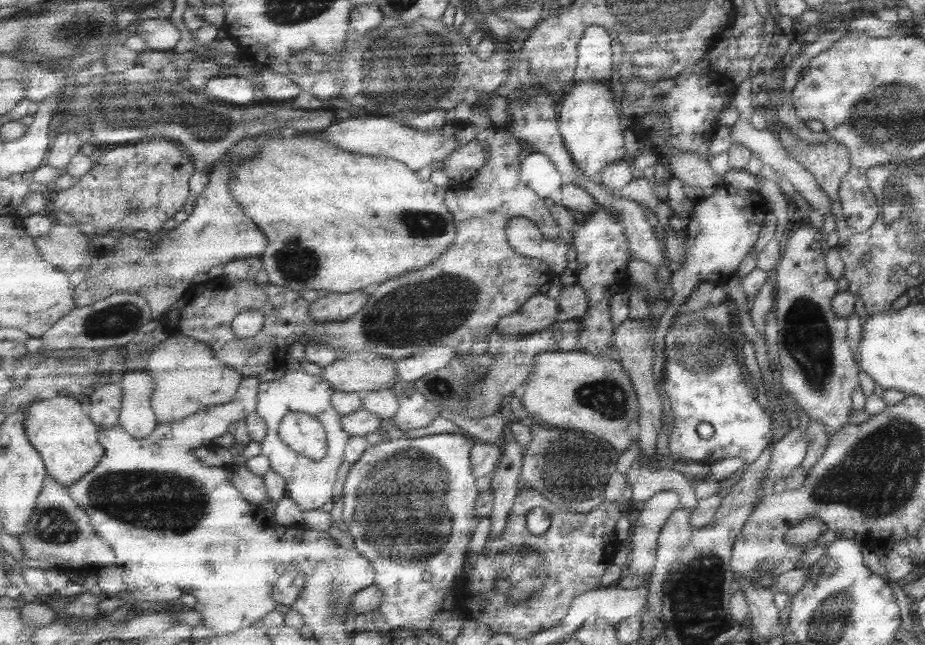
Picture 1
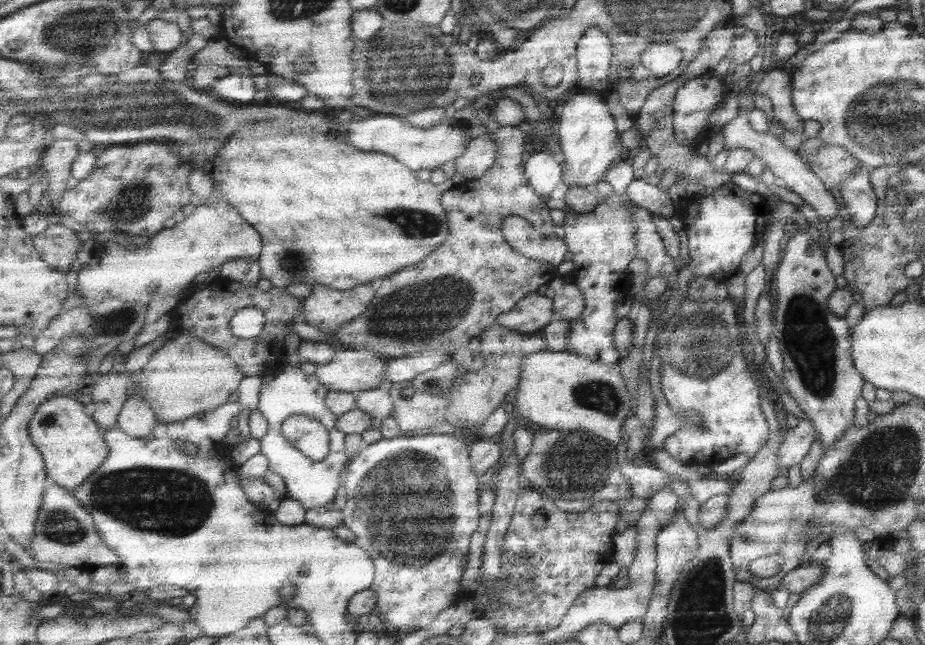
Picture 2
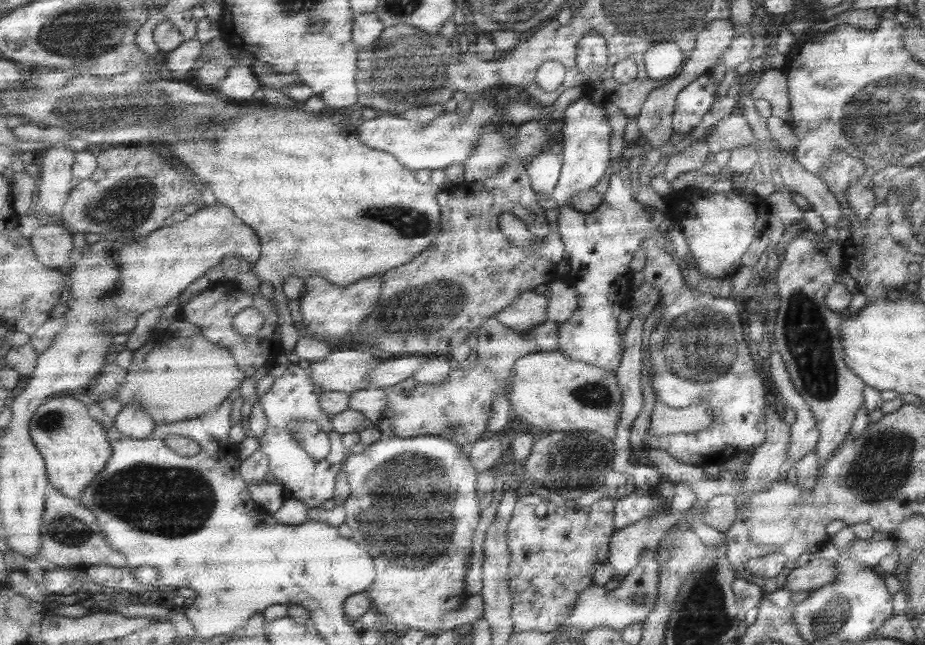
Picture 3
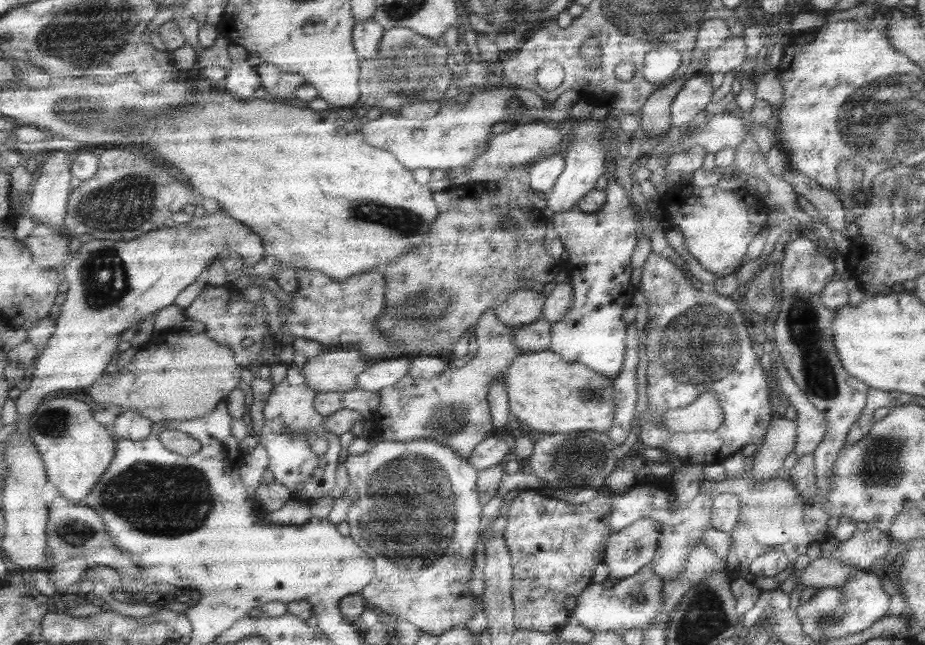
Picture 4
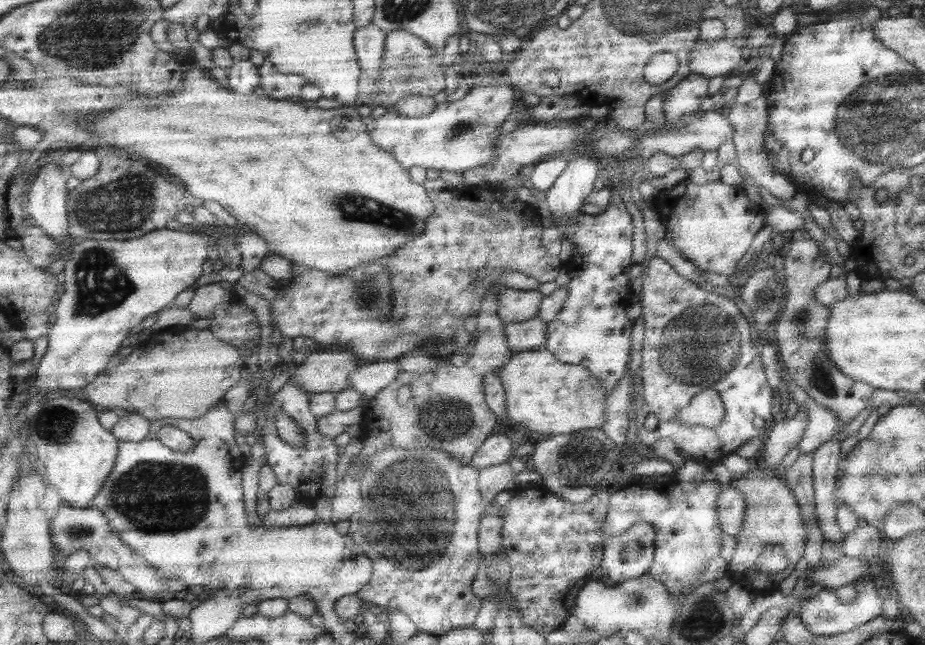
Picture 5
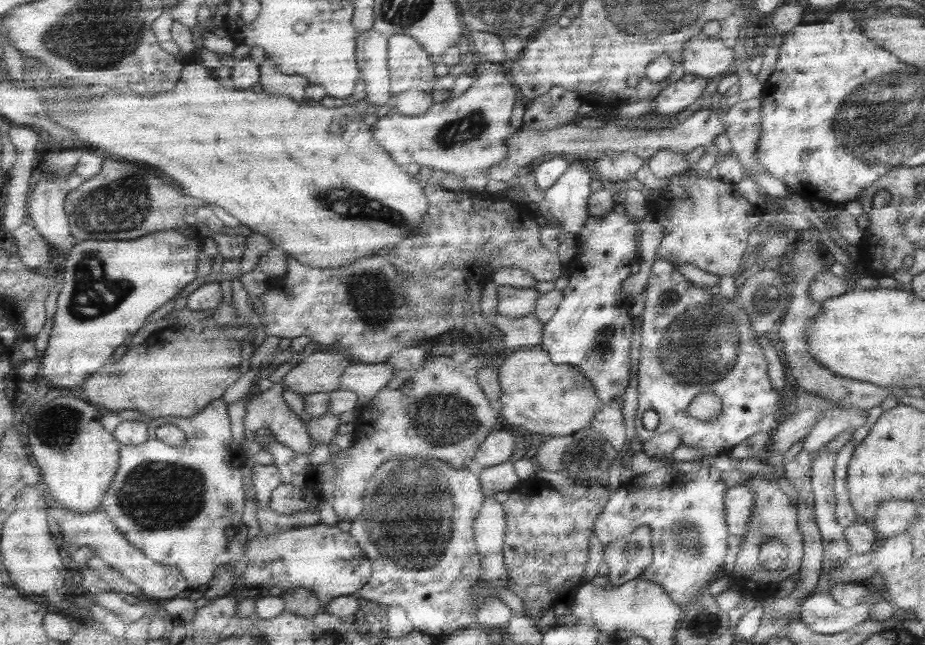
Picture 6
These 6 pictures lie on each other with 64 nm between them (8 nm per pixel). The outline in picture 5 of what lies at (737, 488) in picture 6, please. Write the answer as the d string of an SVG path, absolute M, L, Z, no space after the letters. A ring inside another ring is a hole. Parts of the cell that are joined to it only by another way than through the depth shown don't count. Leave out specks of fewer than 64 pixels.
M723 486L716 498L716 521L723 537L739 532L744 513L744 498L734 488Z

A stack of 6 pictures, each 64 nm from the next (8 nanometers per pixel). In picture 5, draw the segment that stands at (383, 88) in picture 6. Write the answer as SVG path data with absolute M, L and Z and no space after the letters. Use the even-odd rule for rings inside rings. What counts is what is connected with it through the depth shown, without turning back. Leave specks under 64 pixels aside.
M371 23L358 28L354 43L361 68L369 77L378 79L387 33Z

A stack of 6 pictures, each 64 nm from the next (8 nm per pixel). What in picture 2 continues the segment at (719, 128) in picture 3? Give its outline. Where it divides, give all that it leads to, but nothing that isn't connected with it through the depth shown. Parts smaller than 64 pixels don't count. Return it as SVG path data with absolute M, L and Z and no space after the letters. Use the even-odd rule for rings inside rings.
M741 111L731 121L723 125L720 132L727 150L745 148L745 150L753 152L754 157L761 161L765 168L769 169L777 183L780 183L781 186L803 199L803 203L808 204L819 219L823 218L825 222L830 224L836 222L837 204L835 200L827 189L823 187L821 181L815 177L815 174L808 168L807 164L798 157L796 151L789 149L777 137L769 135L767 132L760 133L753 130L748 124L747 116Z

